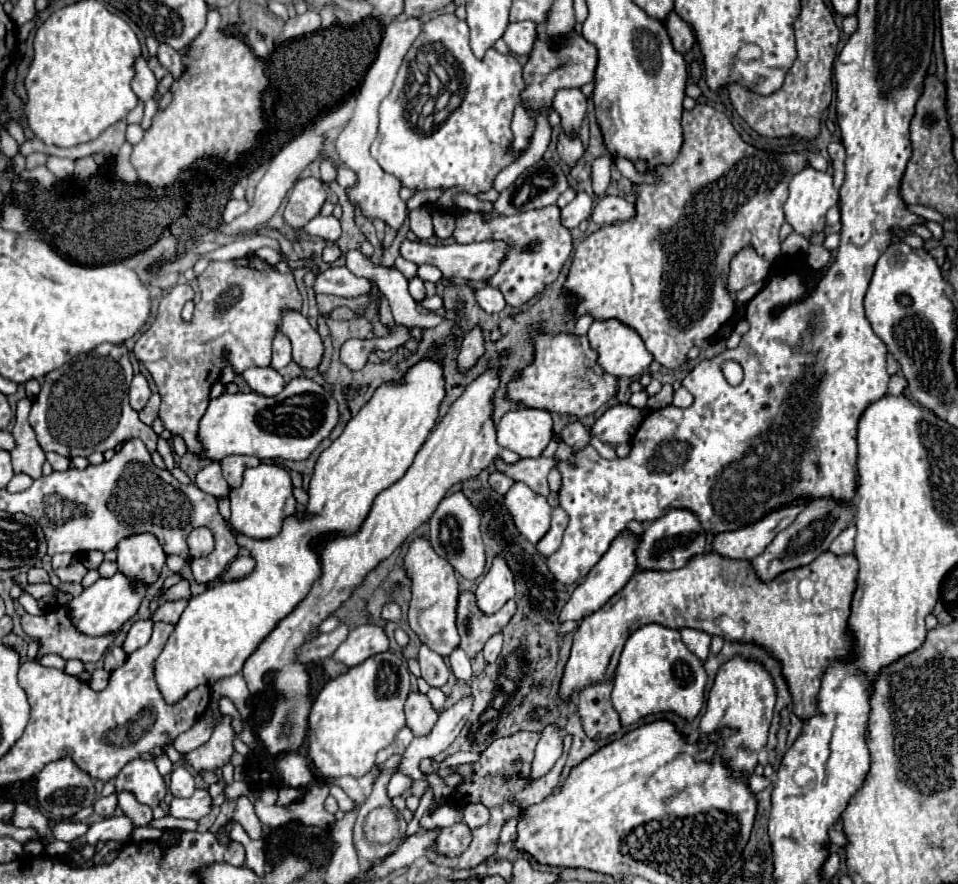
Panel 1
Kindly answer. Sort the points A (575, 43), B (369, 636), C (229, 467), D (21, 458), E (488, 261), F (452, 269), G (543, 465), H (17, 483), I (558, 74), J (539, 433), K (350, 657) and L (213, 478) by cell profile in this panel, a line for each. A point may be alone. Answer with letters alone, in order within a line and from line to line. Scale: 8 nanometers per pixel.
A I
B K
C
D
E F
G
H
J
L

